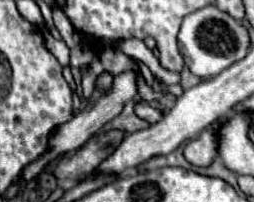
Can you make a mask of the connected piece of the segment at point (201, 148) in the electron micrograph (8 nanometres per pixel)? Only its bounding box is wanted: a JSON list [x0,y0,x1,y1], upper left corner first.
[185,119,223,167]

